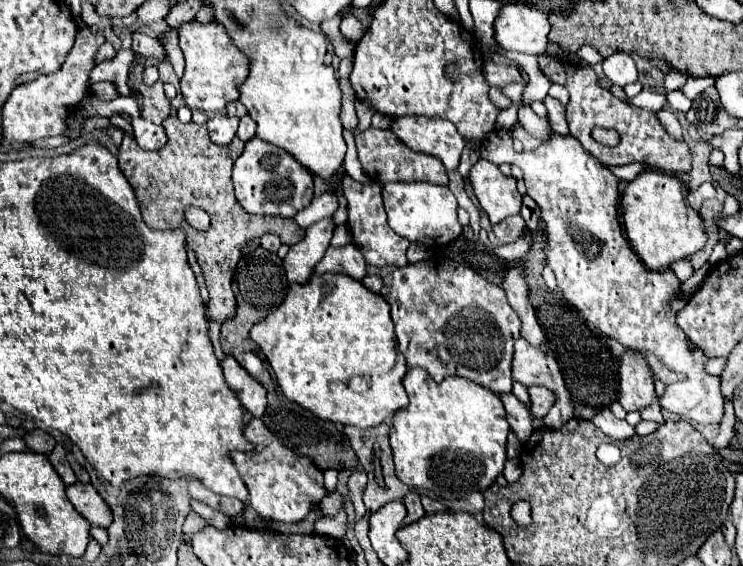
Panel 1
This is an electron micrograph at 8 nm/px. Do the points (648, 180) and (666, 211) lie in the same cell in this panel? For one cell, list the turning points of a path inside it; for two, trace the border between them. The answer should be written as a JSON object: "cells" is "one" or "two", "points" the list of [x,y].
{"cells":"one","points":[[650,201]]}

